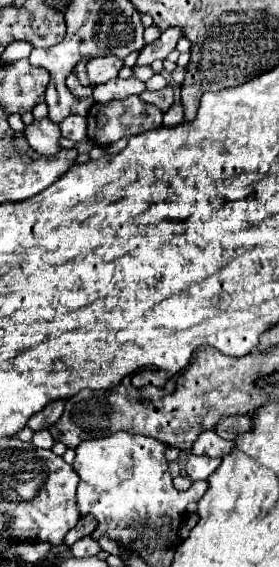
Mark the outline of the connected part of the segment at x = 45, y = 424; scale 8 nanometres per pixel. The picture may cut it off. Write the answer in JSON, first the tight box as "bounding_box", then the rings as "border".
{"bounding_box":[28,401,66,431],"border":[[[54,401],[52,405],[48,405],[48,409],[42,409],[40,413],[36,413],[36,417],[30,417],[28,427],[32,431],[40,431],[40,429],[48,429],[52,423],[56,423],[64,411],[64,403],[66,401]]]}

